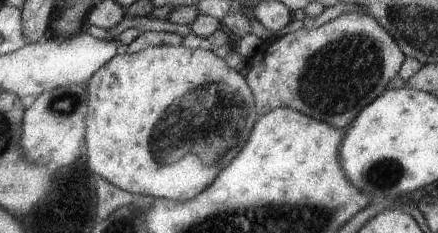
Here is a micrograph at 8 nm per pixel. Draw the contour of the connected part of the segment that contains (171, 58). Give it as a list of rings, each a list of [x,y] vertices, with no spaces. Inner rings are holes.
[[[183,44],[150,46],[135,54],[120,55],[116,53],[110,61],[96,70],[96,73],[89,79],[88,88],[90,99],[86,116],[85,160],[88,161],[89,169],[98,173],[99,177],[103,177],[112,185],[129,191],[135,196],[154,196],[176,201],[188,201],[196,197],[215,180],[218,172],[222,171],[240,153],[259,118],[253,91],[244,76],[228,66],[224,58],[216,55],[212,50],[189,48]]]

